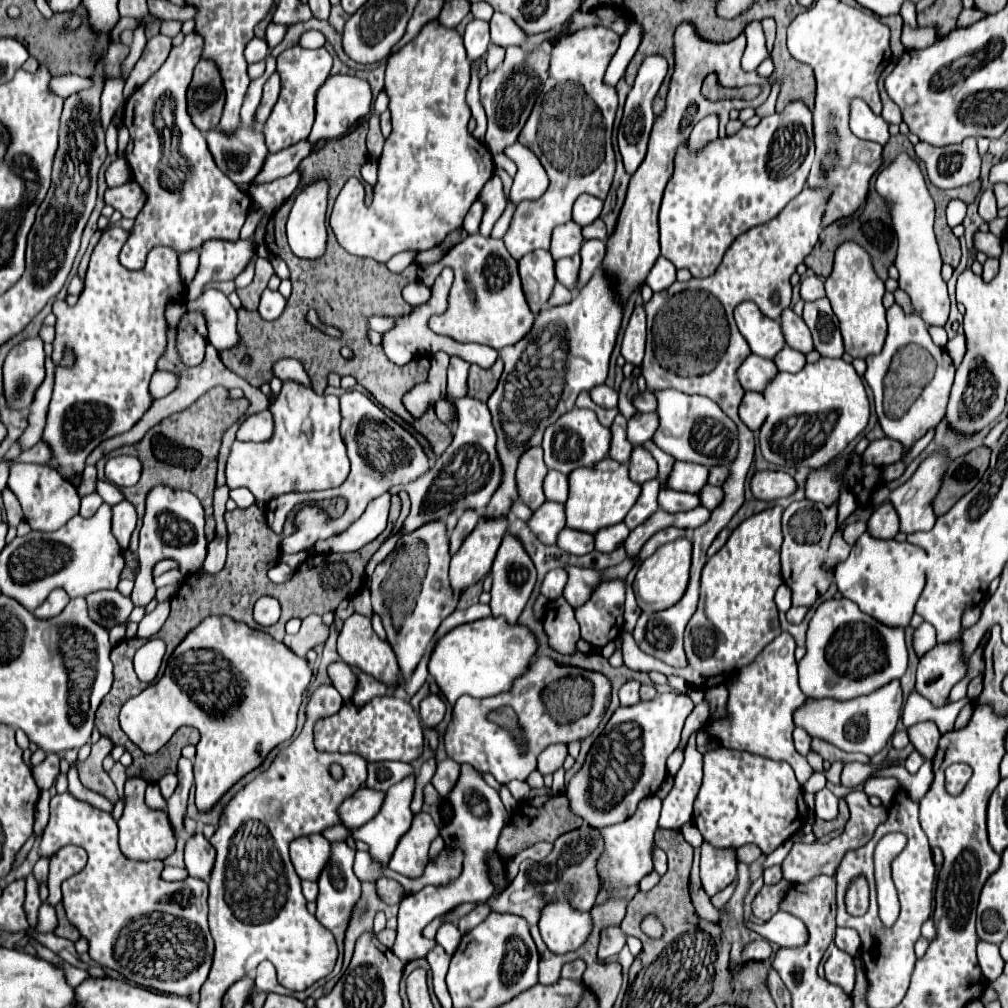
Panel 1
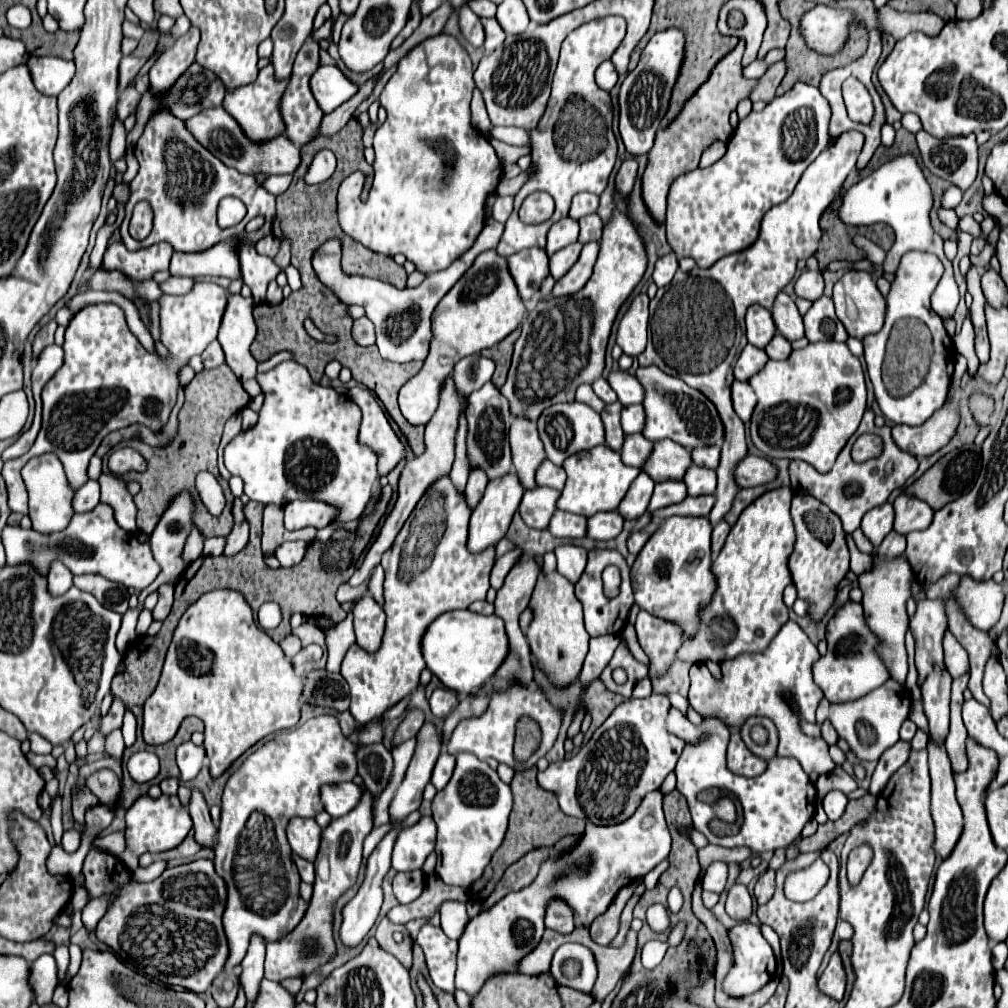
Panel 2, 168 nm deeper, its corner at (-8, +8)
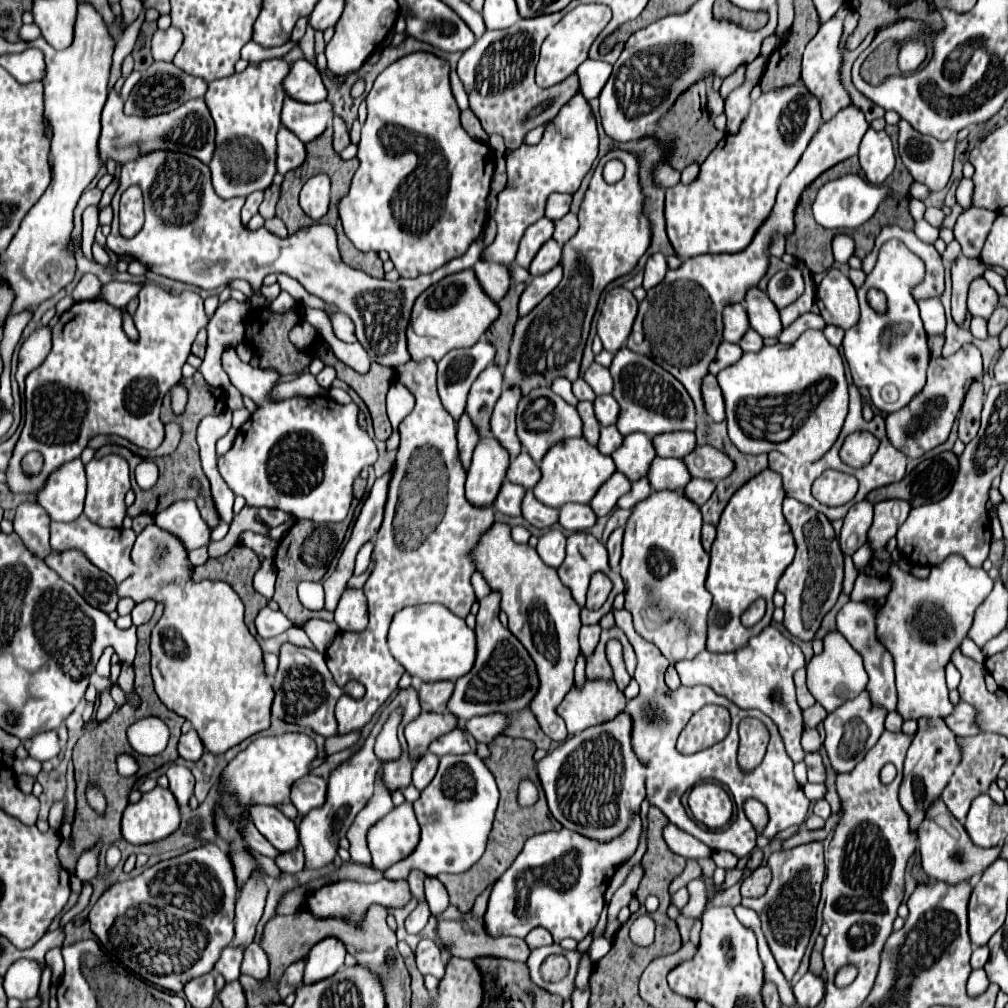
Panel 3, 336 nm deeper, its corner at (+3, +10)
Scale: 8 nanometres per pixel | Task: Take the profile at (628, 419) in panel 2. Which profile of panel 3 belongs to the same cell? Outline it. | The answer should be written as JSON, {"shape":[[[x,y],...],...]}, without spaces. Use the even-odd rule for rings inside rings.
{"shape":[[[610,394],[596,396],[596,400],[594,400],[592,404],[594,404],[596,420],[600,420],[600,426],[604,426],[604,424],[614,424],[614,422],[616,422],[618,406],[616,406],[616,400],[614,400]]]}

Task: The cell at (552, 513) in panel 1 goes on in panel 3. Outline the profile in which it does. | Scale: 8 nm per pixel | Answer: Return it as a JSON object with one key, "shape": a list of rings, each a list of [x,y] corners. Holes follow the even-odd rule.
{"shape":[[[508,480],[502,482],[500,486],[500,492],[494,500],[494,510],[502,512],[502,514],[508,514],[508,516],[518,516],[520,514],[520,496],[524,496],[524,488],[520,488],[518,484],[512,484]]]}

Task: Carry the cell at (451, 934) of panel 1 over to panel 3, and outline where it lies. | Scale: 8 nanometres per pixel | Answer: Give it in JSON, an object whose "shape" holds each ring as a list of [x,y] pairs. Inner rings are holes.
{"shape":[[[426,878],[426,900],[430,904],[430,910],[432,914],[440,914],[450,902],[448,902],[448,894],[446,894],[446,888],[444,884],[438,880],[438,878]]]}

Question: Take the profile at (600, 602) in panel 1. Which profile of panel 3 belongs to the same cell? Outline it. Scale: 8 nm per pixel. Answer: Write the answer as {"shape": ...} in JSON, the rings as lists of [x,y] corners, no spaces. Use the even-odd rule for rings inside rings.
{"shape":[[[574,532],[574,534],[568,536],[568,540],[566,540],[566,558],[564,558],[564,562],[560,564],[560,568],[558,568],[558,576],[560,576],[560,580],[572,590],[572,596],[574,596],[574,600],[578,602],[578,606],[582,606],[582,614],[580,614],[582,624],[598,624],[600,618],[612,610],[614,596],[624,590],[624,582],[622,582],[620,574],[618,574],[618,572],[612,572],[610,566],[608,566],[608,552],[606,552],[606,546],[604,546],[600,540],[596,540],[592,534],[586,534],[586,532]],[[594,572],[602,572],[602,574],[606,574],[606,576],[612,580],[612,592],[610,592],[608,600],[604,602],[604,606],[602,606],[600,610],[586,610],[586,608],[584,608],[586,592],[588,592],[588,584],[590,584],[590,578],[592,578]]]}

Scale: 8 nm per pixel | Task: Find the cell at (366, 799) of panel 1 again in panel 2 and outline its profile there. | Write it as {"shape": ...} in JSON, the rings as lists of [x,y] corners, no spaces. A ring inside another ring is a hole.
{"shape":[[[343,782],[335,786],[323,786],[323,802],[325,810],[333,818],[341,818],[349,814],[363,798],[363,788],[353,782]]]}

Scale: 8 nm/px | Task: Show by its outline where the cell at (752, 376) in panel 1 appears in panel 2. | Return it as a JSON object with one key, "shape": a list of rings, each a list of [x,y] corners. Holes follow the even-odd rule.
{"shape":[[[747,344],[735,364],[735,378],[747,382],[747,378],[757,374],[757,370],[761,370],[767,364],[767,360],[769,356],[765,354],[765,350],[759,350],[757,346]]]}

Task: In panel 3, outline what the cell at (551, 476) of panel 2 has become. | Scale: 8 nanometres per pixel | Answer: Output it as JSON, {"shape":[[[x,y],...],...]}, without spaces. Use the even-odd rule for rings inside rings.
{"shape":[[[524,448],[520,450],[520,454],[510,460],[510,466],[506,470],[506,478],[514,484],[520,484],[524,488],[534,488],[536,480],[540,478],[540,470],[534,464],[534,460],[528,456],[528,452],[524,452]]]}

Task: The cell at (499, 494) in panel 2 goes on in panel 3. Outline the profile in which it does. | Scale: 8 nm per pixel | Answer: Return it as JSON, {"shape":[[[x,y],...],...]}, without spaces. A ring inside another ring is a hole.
{"shape":[[[494,436],[480,438],[474,448],[466,480],[466,496],[472,504],[492,504],[496,490],[500,490],[500,484],[504,482],[508,460],[508,450],[494,440]]]}

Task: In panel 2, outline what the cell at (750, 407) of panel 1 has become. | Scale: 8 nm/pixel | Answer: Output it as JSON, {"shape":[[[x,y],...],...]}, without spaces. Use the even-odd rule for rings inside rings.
{"shape":[[[733,382],[731,386],[731,398],[733,398],[733,406],[735,406],[735,412],[737,416],[749,424],[751,416],[753,416],[753,410],[757,406],[757,396],[755,392],[751,390],[751,386],[747,382]]]}

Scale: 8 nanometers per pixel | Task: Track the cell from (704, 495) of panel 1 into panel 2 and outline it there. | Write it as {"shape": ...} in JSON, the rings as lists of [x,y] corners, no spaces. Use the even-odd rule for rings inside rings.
{"shape":[[[691,466],[691,470],[687,470],[687,478],[683,478],[683,482],[687,484],[689,496],[713,494],[717,488],[715,470],[701,468],[701,466]]]}

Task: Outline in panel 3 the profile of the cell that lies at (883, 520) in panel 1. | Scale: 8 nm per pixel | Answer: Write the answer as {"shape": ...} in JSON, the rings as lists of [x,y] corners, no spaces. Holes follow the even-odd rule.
{"shape":[[[862,500],[860,504],[854,504],[848,510],[840,532],[840,550],[846,556],[852,556],[860,546],[866,544],[866,534],[872,524],[872,516],[874,516],[874,506],[868,504],[866,500]]]}

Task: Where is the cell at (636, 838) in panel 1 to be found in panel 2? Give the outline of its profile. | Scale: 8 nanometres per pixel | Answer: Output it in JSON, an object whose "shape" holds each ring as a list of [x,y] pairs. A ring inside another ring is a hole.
{"shape":[[[659,790],[649,792],[635,814],[621,824],[595,826],[587,822],[583,842],[579,842],[579,850],[575,850],[567,862],[559,862],[559,866],[555,866],[555,862],[547,858],[539,876],[529,888],[507,894],[489,910],[471,918],[463,936],[459,938],[455,986],[473,996],[479,994],[491,976],[517,974],[519,962],[541,942],[547,898],[559,896],[567,900],[567,904],[571,904],[575,910],[575,924],[591,926],[591,922],[609,908],[611,900],[623,886],[643,878],[659,862],[663,862],[669,850],[669,830],[661,808],[661,798],[663,794]]]}

